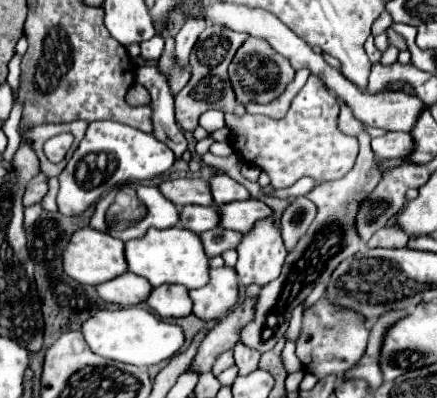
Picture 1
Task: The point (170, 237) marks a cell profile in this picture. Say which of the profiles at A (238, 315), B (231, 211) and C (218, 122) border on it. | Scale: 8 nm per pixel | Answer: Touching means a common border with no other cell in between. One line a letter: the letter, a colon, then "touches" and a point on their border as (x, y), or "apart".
A: apart
B: apart
C: apart

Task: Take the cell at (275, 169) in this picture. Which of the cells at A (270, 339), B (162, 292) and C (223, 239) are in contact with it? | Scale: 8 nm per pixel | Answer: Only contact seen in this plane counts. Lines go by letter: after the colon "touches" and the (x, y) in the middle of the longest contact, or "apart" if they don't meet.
A: touches (346, 134)
B: apart
C: apart

